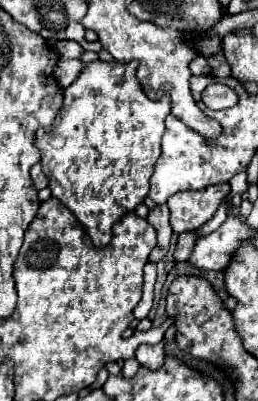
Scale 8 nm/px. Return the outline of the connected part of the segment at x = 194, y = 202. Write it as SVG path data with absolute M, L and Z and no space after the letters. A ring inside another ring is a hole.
M228 183L212 185L200 191L180 191L168 199L170 225L174 233L194 231L214 217L220 203L230 193Z

